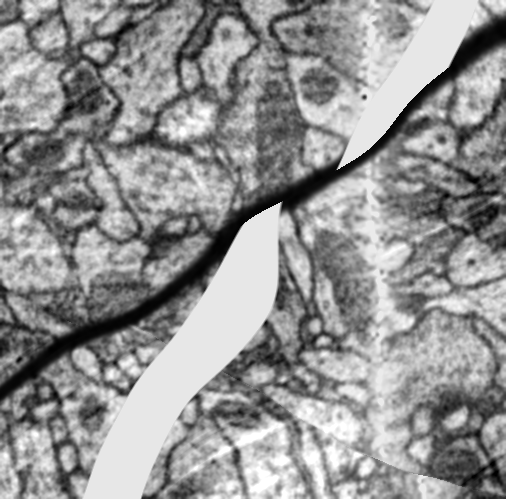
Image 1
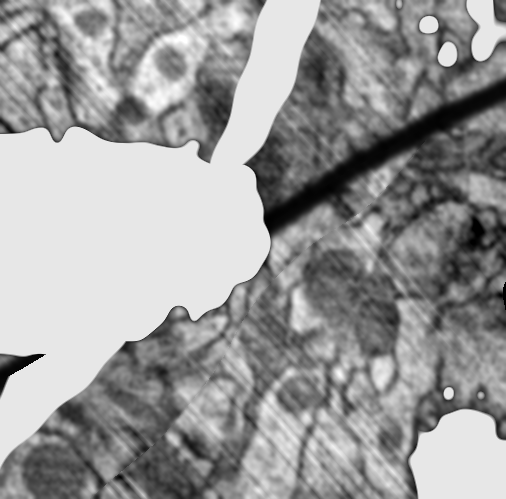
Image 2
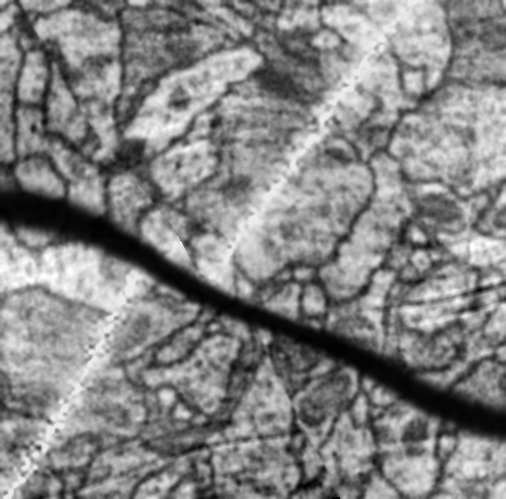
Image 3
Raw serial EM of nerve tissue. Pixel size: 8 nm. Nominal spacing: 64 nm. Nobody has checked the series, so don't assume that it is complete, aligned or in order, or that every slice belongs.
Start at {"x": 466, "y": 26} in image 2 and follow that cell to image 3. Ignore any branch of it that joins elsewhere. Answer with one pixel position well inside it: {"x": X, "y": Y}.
{"x": 425, "y": 43}

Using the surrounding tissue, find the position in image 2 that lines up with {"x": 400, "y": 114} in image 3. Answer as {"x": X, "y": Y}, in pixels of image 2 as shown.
{"x": 443, "y": 82}

